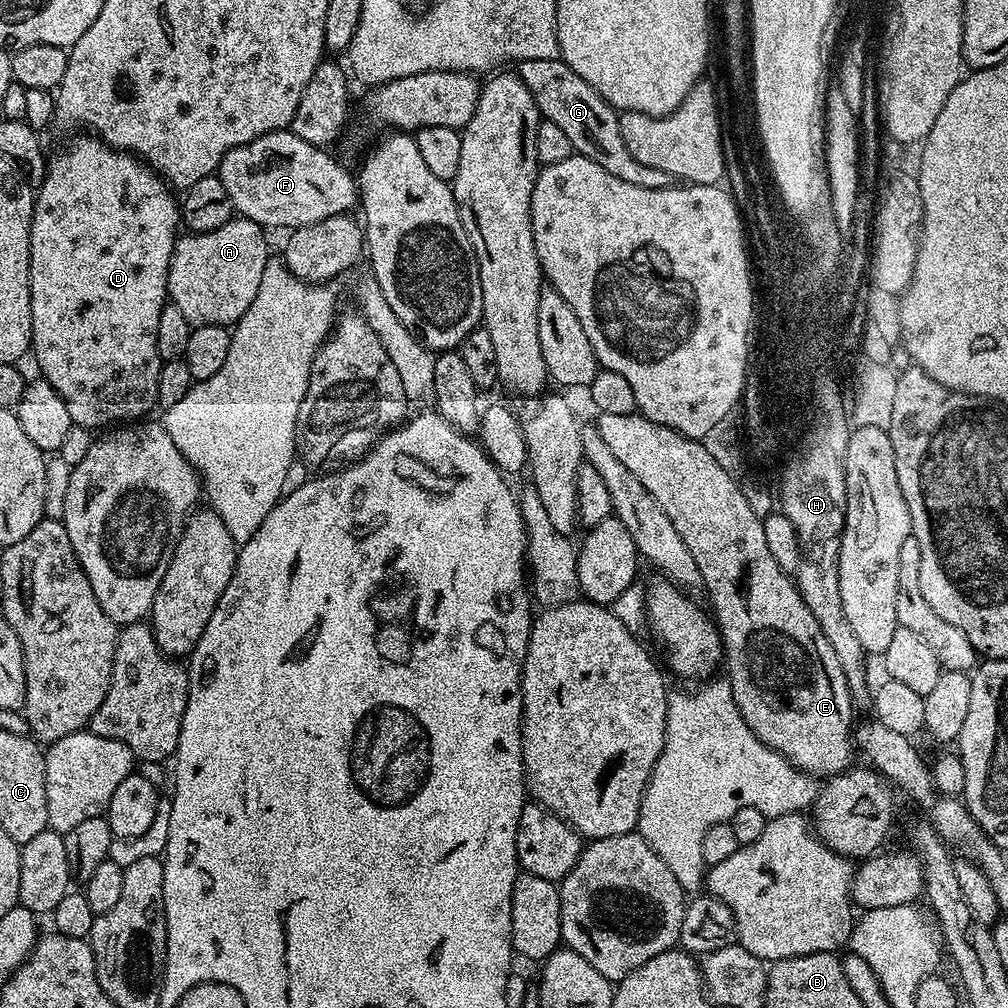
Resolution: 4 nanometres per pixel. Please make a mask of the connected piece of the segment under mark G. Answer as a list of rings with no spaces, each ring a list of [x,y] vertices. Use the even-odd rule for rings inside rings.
[[[521,60],[518,74],[526,84],[526,90],[530,90],[541,117],[554,122],[554,126],[566,133],[575,155],[590,158],[590,162],[598,162],[602,170],[610,170],[614,178],[622,178],[622,182],[630,182],[633,186],[642,186],[646,190],[673,187],[673,176],[662,170],[654,170],[654,166],[642,166],[638,158],[626,150],[618,127],[617,109],[605,102],[598,90],[590,86],[590,82],[578,78],[578,74],[574,74],[574,70],[570,70],[564,60]]]

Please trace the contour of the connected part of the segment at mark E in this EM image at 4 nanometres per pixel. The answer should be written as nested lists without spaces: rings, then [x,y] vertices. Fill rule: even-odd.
[[[601,412],[595,418],[597,420],[594,421],[594,427],[601,435],[602,441],[610,446],[610,451],[615,458],[618,458],[627,469],[632,470],[635,477],[646,486],[646,490],[653,495],[654,501],[665,511],[667,518],[670,518],[670,522],[674,524],[674,529],[677,530],[682,542],[685,543],[686,550],[694,558],[694,563],[700,571],[700,584],[702,588],[708,591],[708,596],[712,599],[713,609],[711,608],[711,611],[714,613],[716,627],[720,629],[726,668],[728,664],[726,679],[730,682],[734,702],[738,706],[746,726],[762,743],[770,746],[770,750],[782,754],[782,758],[786,758],[793,766],[801,768],[809,776],[827,778],[848,771],[853,763],[852,752],[854,753],[854,723],[852,724],[854,705],[846,682],[846,674],[842,674],[842,662],[838,662],[838,654],[834,654],[834,646],[830,646],[826,634],[822,634],[822,626],[818,626],[818,618],[814,618],[814,614],[810,614],[810,606],[806,606],[806,602],[796,586],[795,579],[789,573],[784,572],[782,566],[778,566],[778,562],[774,562],[774,554],[770,554],[770,546],[766,546],[764,521],[758,514],[754,514],[753,510],[750,510],[750,505],[744,496],[743,487],[739,483],[736,485],[736,476],[719,465],[707,443],[692,440],[689,436],[684,436],[681,432],[662,426],[658,422],[650,422],[645,416]]]

